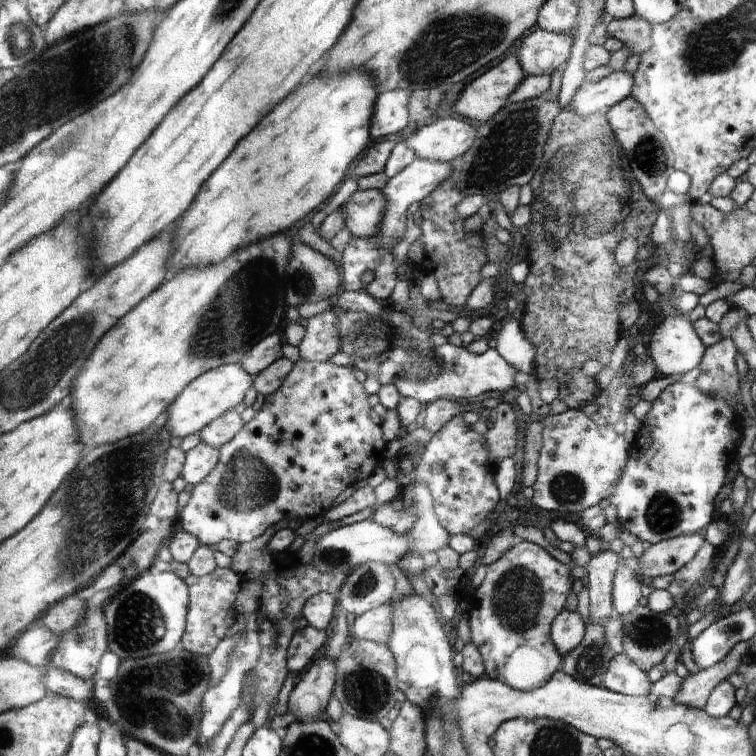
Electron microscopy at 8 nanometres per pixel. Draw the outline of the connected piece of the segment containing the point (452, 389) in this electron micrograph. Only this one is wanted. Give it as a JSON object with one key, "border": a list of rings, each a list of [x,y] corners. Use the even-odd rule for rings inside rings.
{"border":[[[384,305],[382,310],[378,312],[378,314],[368,314],[360,311],[336,311],[338,315],[338,330],[342,332],[340,336],[340,351],[344,352],[344,354],[348,354],[350,356],[353,356],[352,360],[352,366],[356,368],[356,370],[362,370],[366,374],[366,376],[372,376],[377,379],[379,384],[381,386],[386,386],[389,384],[393,384],[400,393],[401,398],[415,398],[420,402],[420,404],[432,404],[432,402],[436,402],[436,398],[476,398],[476,394],[486,394],[486,392],[500,392],[500,394],[508,392],[514,384],[516,384],[516,368],[514,366],[510,366],[502,356],[500,356],[500,353],[493,348],[489,348],[486,350],[486,352],[483,352],[482,354],[476,354],[470,350],[466,350],[466,347],[464,346],[456,346],[452,343],[445,343],[442,345],[432,345],[431,336],[434,333],[435,330],[433,330],[430,327],[422,326],[422,330],[418,330],[418,332],[414,332],[414,328],[410,326],[410,322],[406,320],[406,313],[403,312],[399,308],[393,308],[389,305]]]}

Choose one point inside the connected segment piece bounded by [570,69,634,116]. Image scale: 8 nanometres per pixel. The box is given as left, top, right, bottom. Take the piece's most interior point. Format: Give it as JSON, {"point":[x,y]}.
{"point":[597,97]}

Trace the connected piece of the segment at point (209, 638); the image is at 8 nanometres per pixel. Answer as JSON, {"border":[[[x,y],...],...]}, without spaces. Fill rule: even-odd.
{"border":[[[220,567],[202,578],[192,574],[185,578],[187,585],[192,586],[192,610],[188,610],[188,634],[184,634],[184,642],[180,642],[184,650],[192,650],[196,654],[210,654],[218,642],[228,635],[226,617],[236,602],[238,591],[241,590],[239,580],[239,574],[230,567]]]}

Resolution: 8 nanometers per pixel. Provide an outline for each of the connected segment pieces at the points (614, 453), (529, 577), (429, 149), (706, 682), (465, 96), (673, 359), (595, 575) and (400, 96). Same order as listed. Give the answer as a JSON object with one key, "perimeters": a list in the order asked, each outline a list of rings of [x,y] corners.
{"perimeters":[[[[576,409],[549,414],[541,423],[544,428],[533,503],[546,512],[576,514],[608,498],[619,484],[630,456],[624,436],[616,433],[613,425],[596,425],[582,410]]],[[[520,541],[498,560],[487,561],[486,576],[472,592],[466,612],[471,640],[482,656],[484,676],[499,679],[516,690],[531,691],[546,685],[561,668],[563,656],[558,654],[550,632],[554,618],[565,609],[572,588],[568,572],[568,564],[563,564],[545,548],[528,541]]],[[[440,118],[412,132],[404,142],[418,160],[450,162],[474,144],[477,127],[462,118]]],[[[740,641],[735,644],[729,654],[707,669],[699,669],[696,674],[688,673],[683,678],[681,687],[674,701],[687,707],[703,709],[712,690],[730,674],[738,672],[742,658],[748,652],[748,642]]],[[[515,54],[506,56],[500,64],[490,68],[488,72],[484,72],[480,78],[476,78],[466,86],[454,105],[455,112],[477,125],[490,121],[496,113],[503,109],[506,100],[520,86],[520,82],[524,80],[525,75],[523,67],[520,66],[519,58]]],[[[688,316],[666,318],[650,336],[645,351],[653,358],[659,376],[683,375],[700,364],[705,346]]],[[[604,547],[598,554],[592,556],[590,562],[585,566],[588,572],[585,584],[590,598],[589,622],[592,624],[602,625],[615,615],[612,583],[619,564],[620,555]]],[[[387,90],[379,93],[380,106],[376,106],[376,122],[372,122],[372,138],[386,138],[406,128],[409,123],[408,90]]]]}

